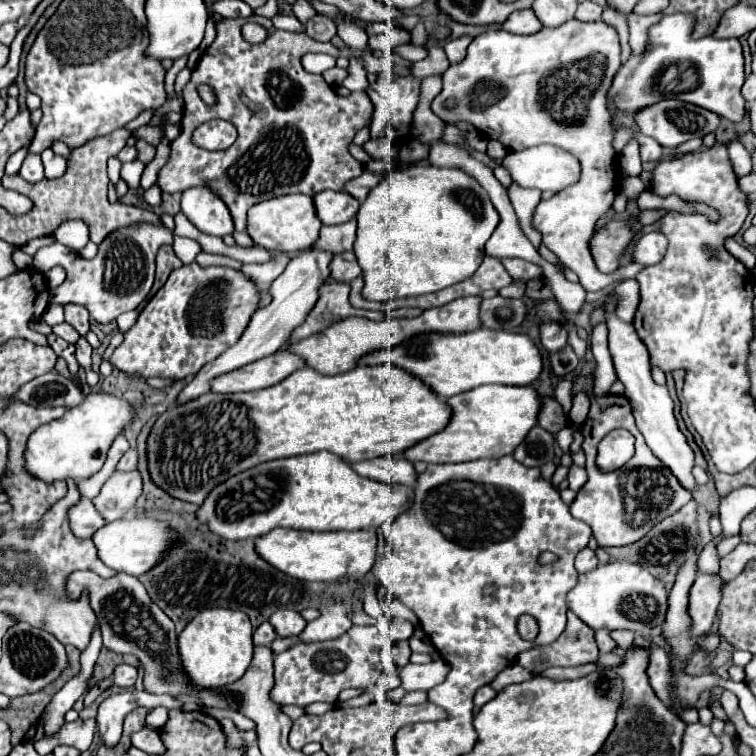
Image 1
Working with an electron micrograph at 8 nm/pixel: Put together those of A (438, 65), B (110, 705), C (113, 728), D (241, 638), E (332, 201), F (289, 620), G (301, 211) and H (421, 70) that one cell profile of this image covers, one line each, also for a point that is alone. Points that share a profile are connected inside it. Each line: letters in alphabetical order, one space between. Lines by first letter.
A H
B C
D
E
F
G

